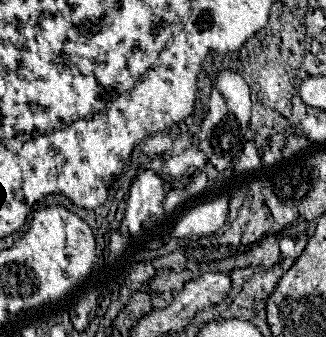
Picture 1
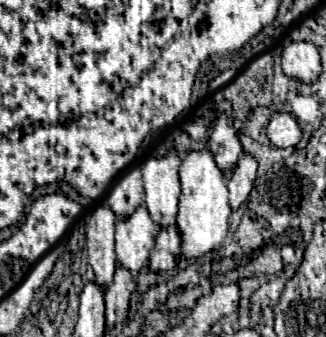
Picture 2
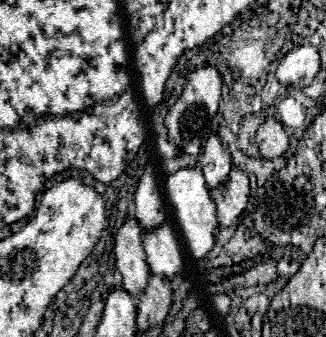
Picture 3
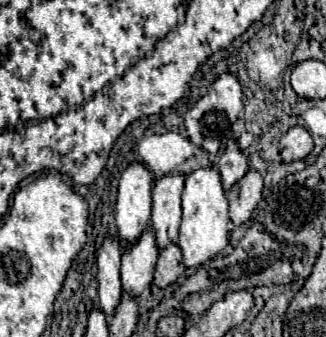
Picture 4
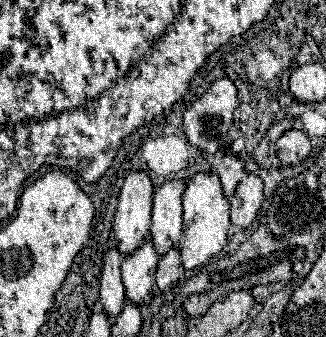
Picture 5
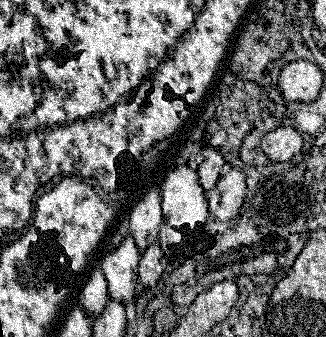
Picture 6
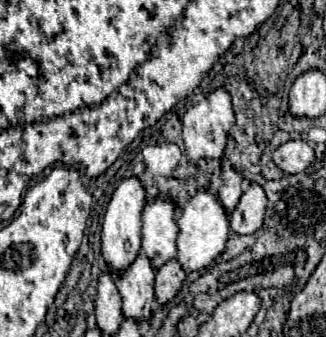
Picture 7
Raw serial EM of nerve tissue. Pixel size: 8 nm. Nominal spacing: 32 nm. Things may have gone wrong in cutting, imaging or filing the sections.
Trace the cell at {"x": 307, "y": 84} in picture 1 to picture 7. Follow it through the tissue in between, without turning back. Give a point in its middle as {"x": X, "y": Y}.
{"x": 311, "y": 94}

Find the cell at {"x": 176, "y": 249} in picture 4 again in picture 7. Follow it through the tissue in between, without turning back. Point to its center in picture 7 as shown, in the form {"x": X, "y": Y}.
{"x": 169, "y": 281}

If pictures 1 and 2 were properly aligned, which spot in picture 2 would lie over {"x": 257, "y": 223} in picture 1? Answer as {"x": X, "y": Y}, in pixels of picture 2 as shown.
{"x": 256, "y": 230}

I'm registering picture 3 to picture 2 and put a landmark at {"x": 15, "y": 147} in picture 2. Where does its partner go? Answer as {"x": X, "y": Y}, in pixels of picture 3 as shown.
{"x": 23, "y": 140}

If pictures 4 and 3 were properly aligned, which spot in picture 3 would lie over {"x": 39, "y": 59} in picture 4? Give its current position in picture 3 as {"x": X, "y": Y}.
{"x": 53, "y": 58}

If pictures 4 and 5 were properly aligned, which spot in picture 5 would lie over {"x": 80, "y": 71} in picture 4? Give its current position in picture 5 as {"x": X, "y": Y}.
{"x": 82, "y": 71}

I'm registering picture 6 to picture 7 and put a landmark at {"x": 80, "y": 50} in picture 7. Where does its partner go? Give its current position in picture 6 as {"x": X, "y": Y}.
{"x": 88, "y": 58}

